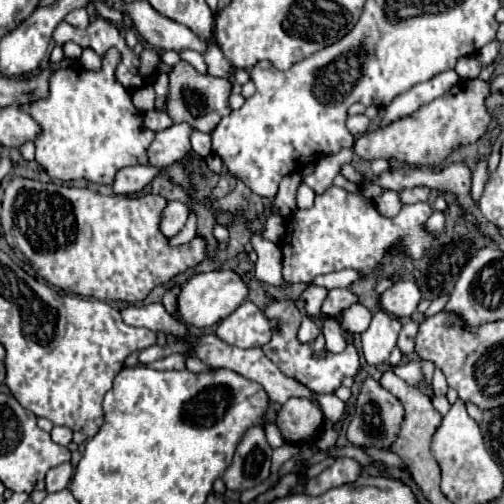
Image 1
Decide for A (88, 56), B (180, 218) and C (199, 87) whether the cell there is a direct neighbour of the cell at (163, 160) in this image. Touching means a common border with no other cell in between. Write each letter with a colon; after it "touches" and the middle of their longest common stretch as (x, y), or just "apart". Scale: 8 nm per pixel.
A: apart
B: apart
C: touches (185, 124)

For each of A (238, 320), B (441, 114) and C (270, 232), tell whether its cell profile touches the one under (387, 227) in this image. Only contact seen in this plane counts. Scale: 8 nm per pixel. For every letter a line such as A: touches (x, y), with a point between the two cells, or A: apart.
A: apart
B: apart
C: touches (284, 231)

